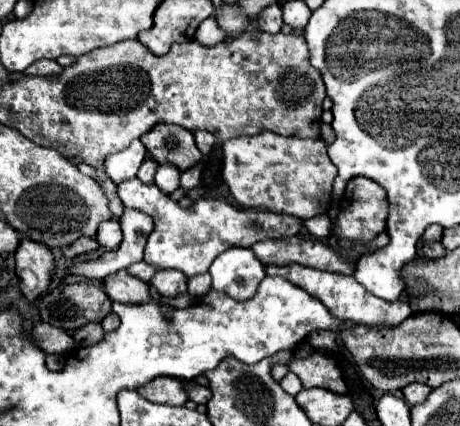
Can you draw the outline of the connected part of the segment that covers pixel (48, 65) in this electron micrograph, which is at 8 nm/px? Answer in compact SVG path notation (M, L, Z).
M37 60L23 74L27 74L27 76L53 76L53 74L59 74L61 70L63 68L55 60Z

